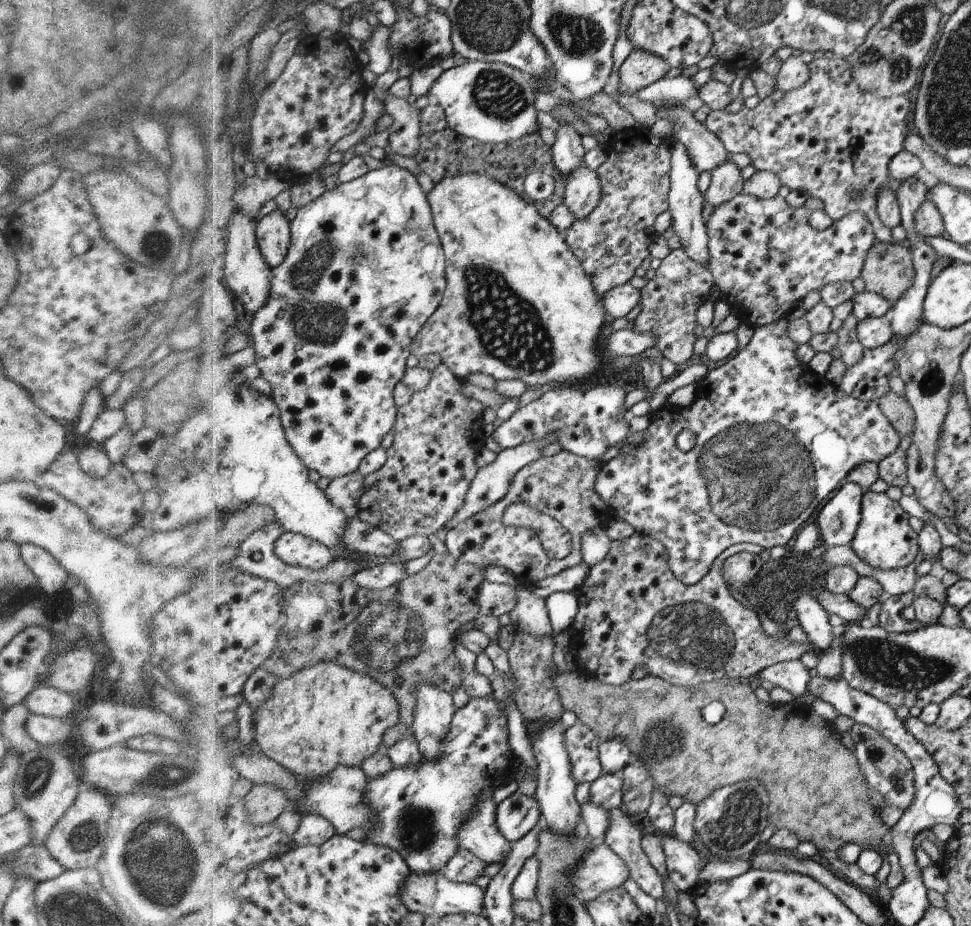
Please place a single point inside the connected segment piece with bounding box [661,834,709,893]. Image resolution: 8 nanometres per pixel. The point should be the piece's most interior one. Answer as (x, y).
(683, 863)

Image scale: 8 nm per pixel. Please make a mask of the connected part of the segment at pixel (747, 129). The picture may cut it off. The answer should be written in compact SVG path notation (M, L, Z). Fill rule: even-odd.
M818 58L810 63L811 78L797 88L761 99L755 108L742 107L739 112L711 111L704 126L715 134L732 154L746 153L756 171L770 171L779 176L780 182L790 190L809 194L824 203L824 210L833 222L851 212L864 212L874 226L880 242L894 244L890 229L884 226L877 211L877 194L889 178L890 162L904 149L906 124L910 116L908 95L880 98L875 93L864 92L852 76L852 65L844 58Z

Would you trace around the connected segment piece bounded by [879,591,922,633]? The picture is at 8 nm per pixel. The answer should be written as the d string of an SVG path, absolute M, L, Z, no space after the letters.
M912 591L885 600L880 608L879 625L886 630L886 633L912 632L922 627L916 620L907 621L902 617L904 603L910 602L915 597Z

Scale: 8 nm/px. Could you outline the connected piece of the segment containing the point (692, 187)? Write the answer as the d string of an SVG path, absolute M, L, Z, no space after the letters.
M672 141L672 188L668 190L668 200L671 201L670 214L672 215L672 228L675 234L679 236L684 252L687 252L692 260L707 266L710 260L708 250L708 232L702 220L702 210L705 198L698 190L696 181L699 172L692 166L688 150L680 141Z

